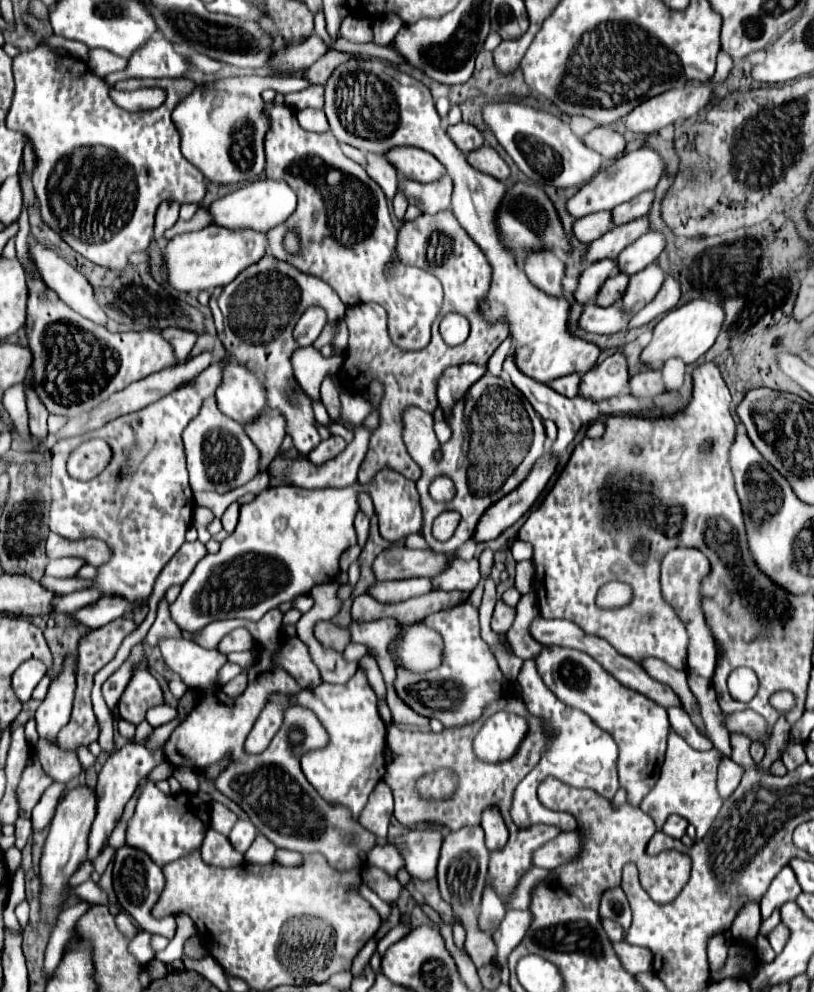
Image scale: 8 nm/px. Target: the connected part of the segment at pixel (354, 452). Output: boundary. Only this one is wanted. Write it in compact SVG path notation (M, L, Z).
M356 427L354 431L354 441L344 449L340 451L340 455L336 455L334 459L322 463L322 465L314 465L312 461L308 461L306 457L294 457L294 459L288 459L288 457L276 457L272 459L268 471L270 475L276 479L276 481L286 481L288 485L296 485L296 487L303 488L324 488L324 487L346 487L346 483L354 483L356 481L356 473L358 473L358 467L366 455L366 447L368 447L368 439L370 439L370 431L364 429L364 427Z

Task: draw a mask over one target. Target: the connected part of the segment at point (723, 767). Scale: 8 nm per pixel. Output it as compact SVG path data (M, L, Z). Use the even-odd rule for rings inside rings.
M724 759L718 767L718 781L716 781L716 787L718 787L718 795L722 799L728 799L730 793L738 787L740 783L740 777L742 777L742 767L734 765L730 759Z

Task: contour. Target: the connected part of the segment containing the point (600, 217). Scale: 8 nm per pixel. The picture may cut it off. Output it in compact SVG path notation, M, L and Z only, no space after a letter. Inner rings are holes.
M598 211L594 215L586 215L576 219L572 225L572 233L580 243L592 243L602 237L610 229L610 211Z

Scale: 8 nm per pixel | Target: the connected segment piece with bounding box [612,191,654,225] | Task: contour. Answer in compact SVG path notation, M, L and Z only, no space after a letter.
M646 191L646 193L622 203L622 205L614 207L612 209L612 225L624 225L624 223L630 223L634 219L644 217L650 211L652 199L654 199L654 193Z

